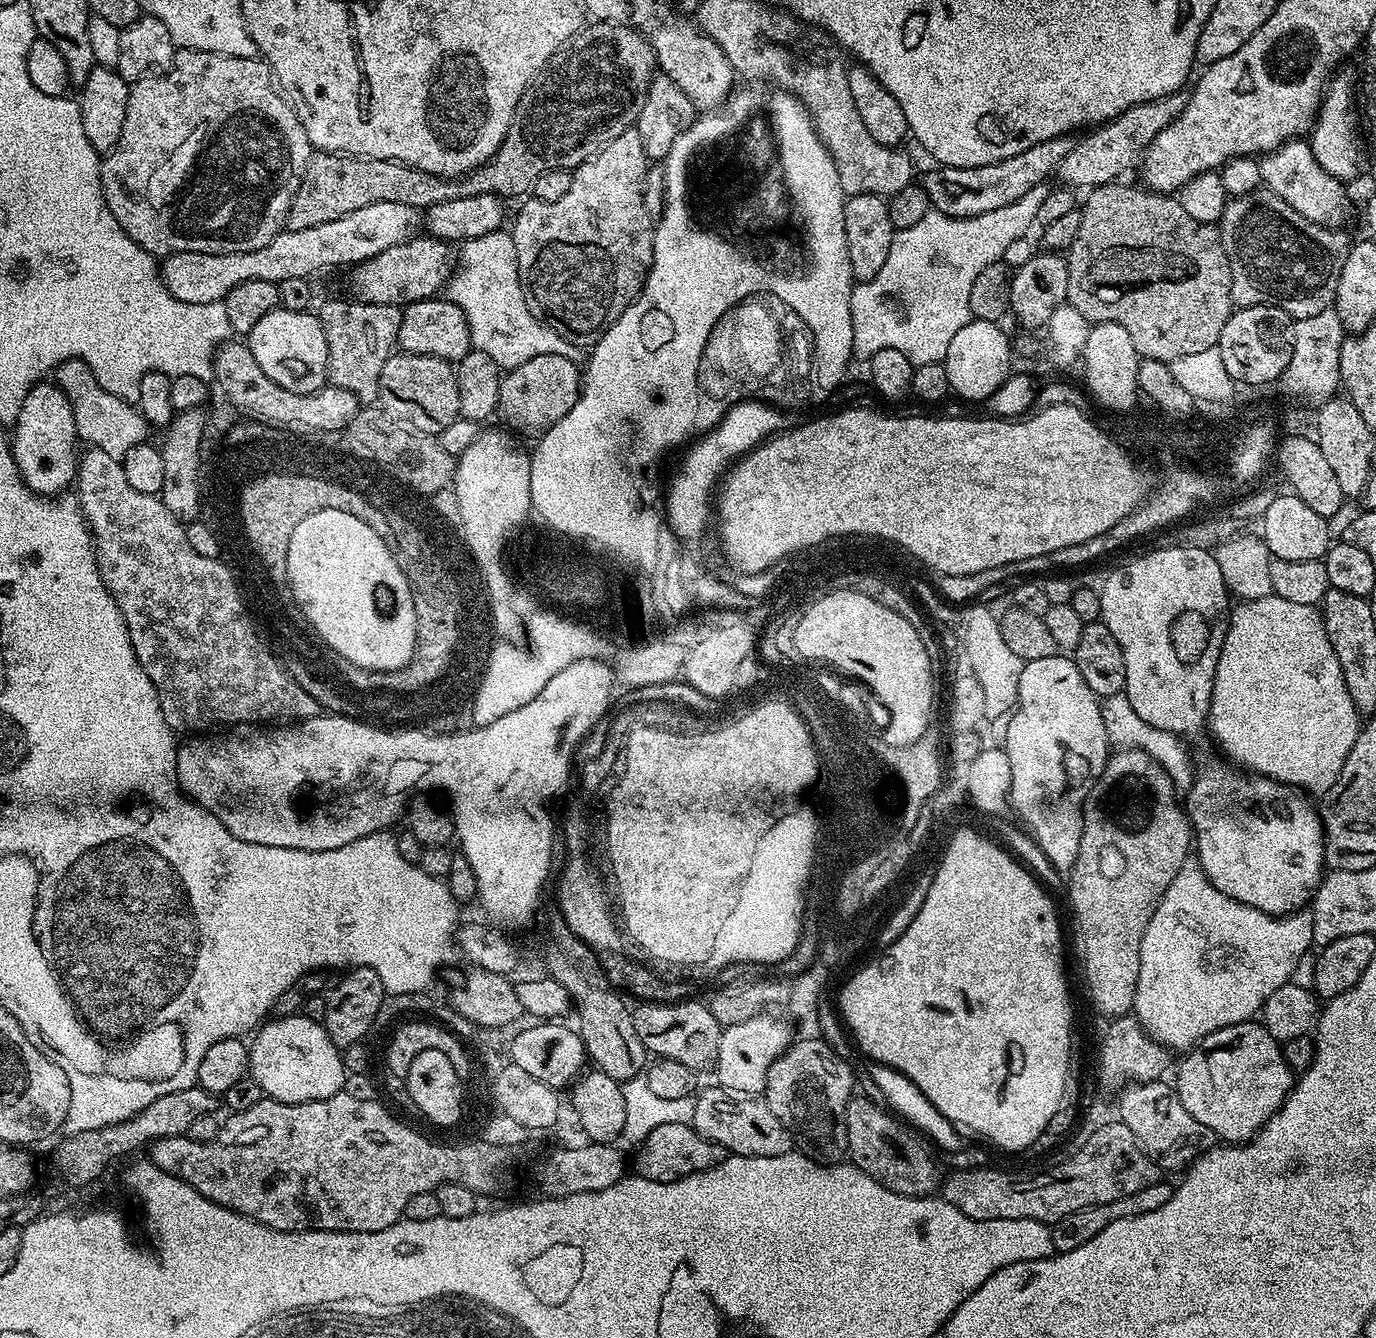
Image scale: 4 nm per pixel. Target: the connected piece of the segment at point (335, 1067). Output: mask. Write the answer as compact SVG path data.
M303 1014L272 1018L255 1036L256 1041L250 1044L248 1067L250 1076L267 1099L305 1104L308 1100L325 1100L343 1089L346 1075L344 1058L321 1021Z

